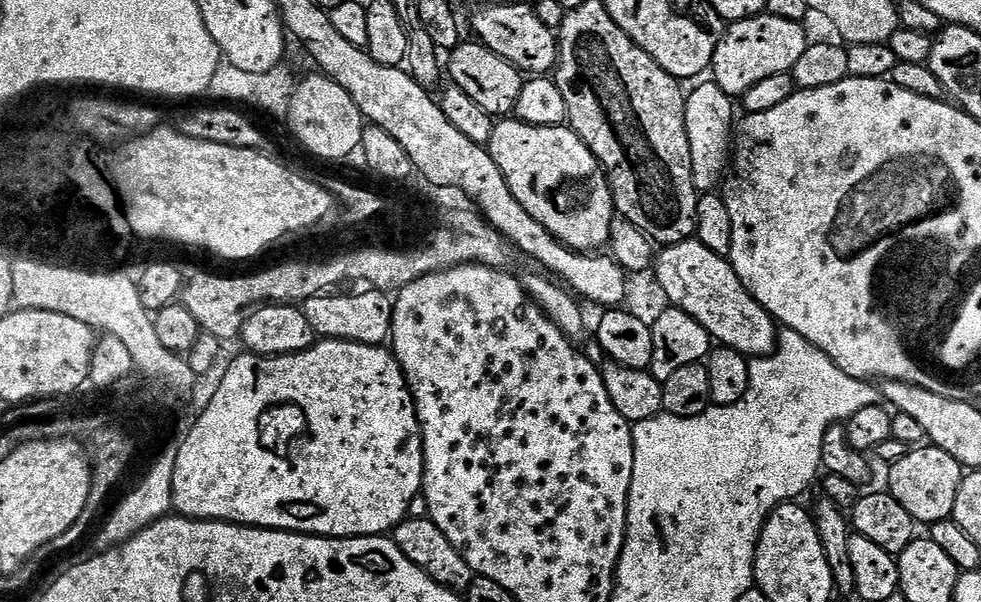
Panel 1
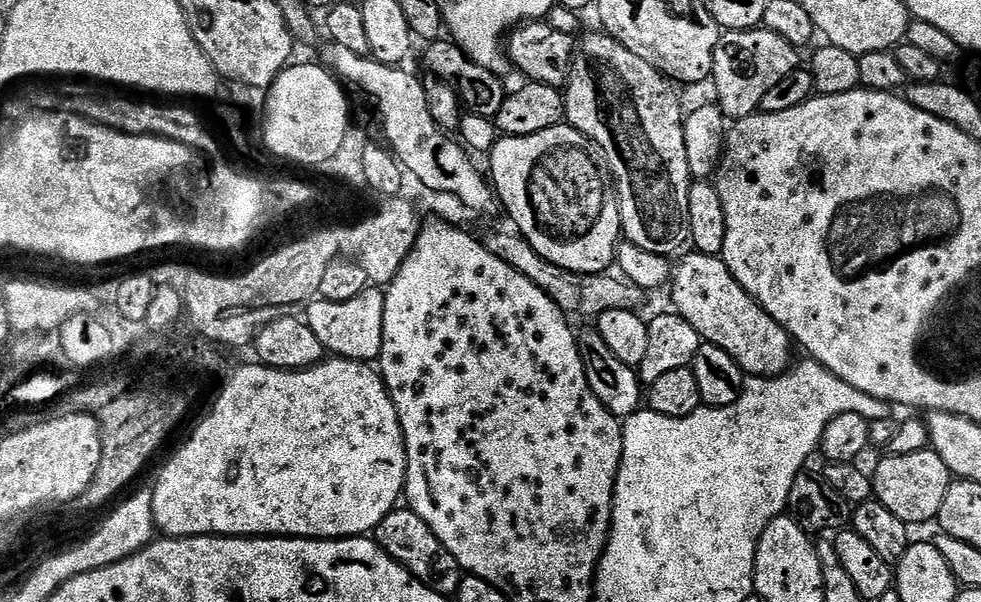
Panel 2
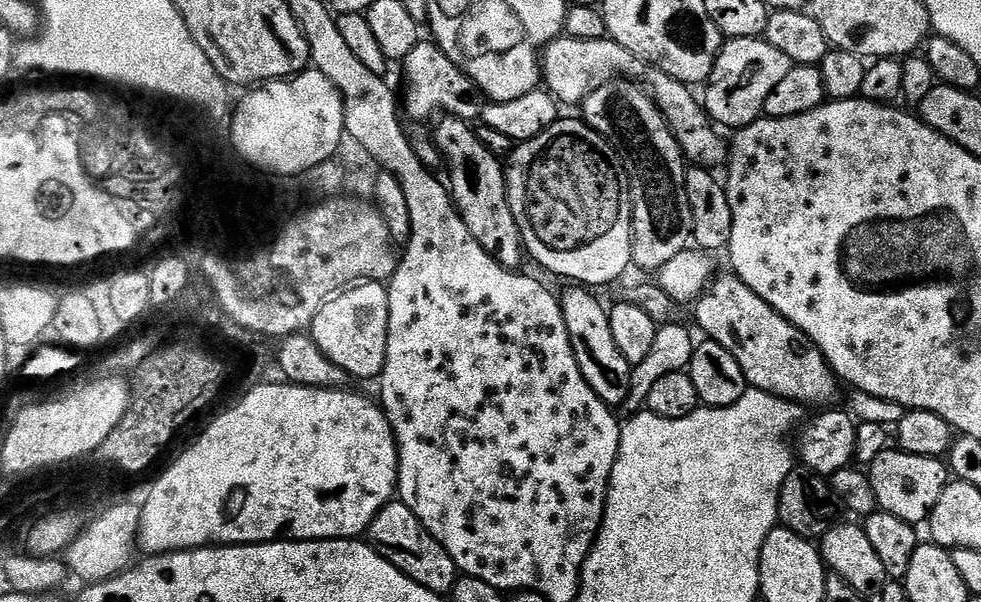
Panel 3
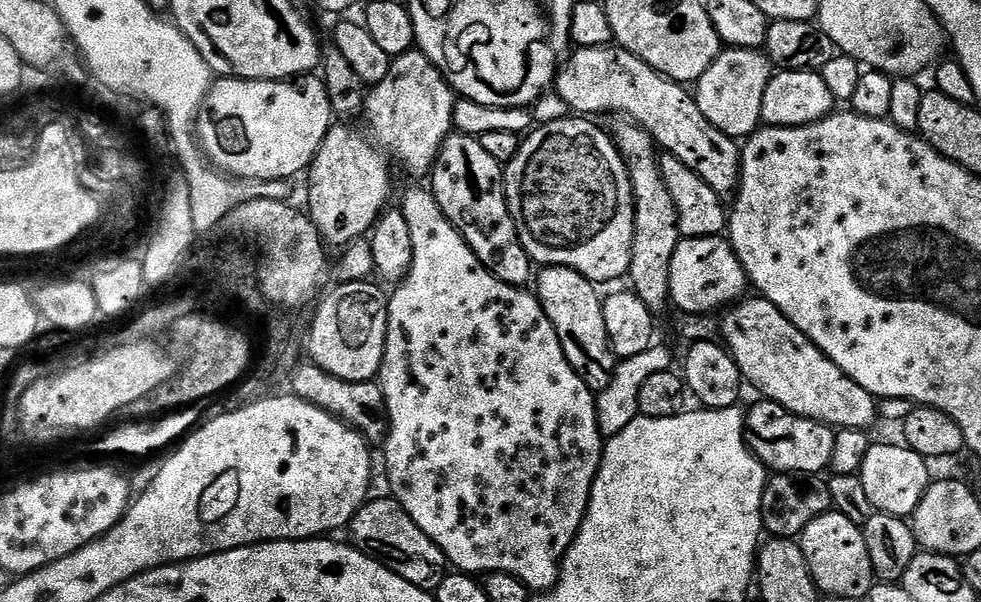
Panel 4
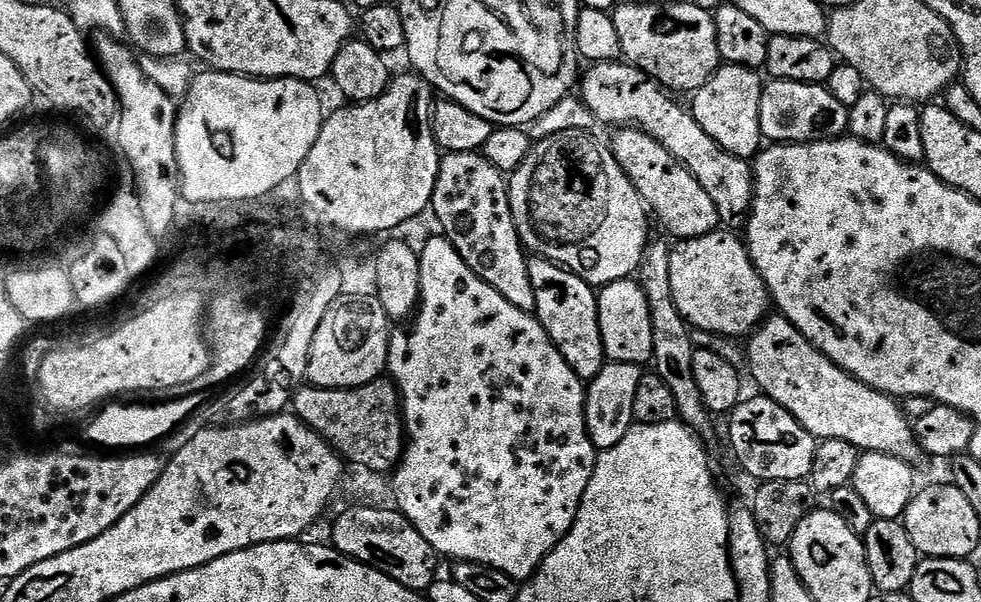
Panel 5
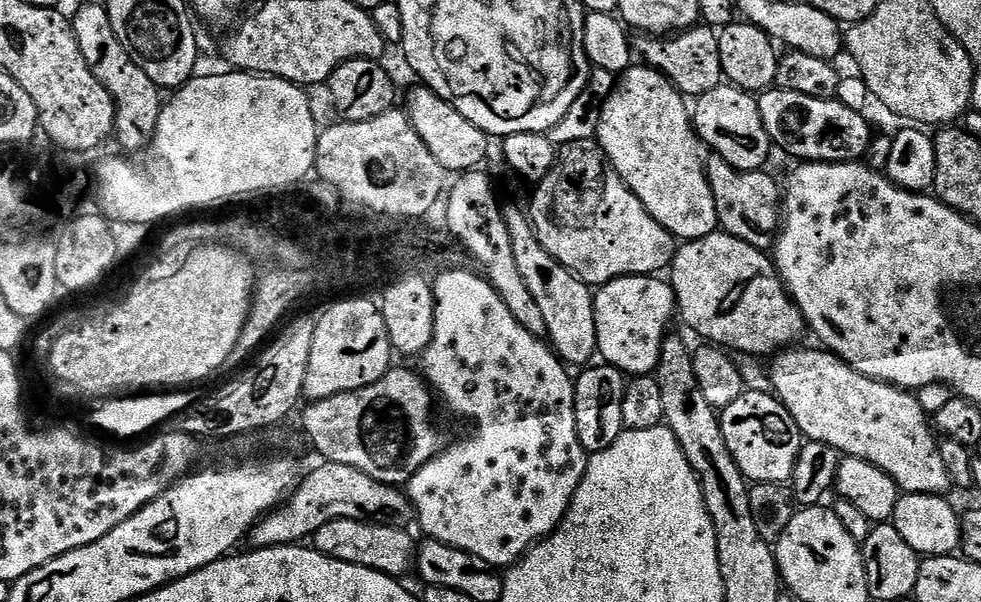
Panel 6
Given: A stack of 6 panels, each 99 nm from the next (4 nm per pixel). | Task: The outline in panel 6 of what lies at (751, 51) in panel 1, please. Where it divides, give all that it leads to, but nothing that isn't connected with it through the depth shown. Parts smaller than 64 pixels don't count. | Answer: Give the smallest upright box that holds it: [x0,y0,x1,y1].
[692,82,774,172]

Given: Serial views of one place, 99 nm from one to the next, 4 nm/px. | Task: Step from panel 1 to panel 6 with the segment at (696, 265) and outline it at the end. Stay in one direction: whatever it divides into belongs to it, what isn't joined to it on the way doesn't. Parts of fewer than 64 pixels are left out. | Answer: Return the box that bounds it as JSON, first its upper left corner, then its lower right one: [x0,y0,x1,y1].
[770,346,953,496]

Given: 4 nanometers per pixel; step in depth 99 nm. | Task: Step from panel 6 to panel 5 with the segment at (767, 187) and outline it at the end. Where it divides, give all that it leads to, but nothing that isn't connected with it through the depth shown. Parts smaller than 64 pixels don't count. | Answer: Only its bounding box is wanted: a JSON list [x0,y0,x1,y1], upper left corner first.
[578,60,756,226]

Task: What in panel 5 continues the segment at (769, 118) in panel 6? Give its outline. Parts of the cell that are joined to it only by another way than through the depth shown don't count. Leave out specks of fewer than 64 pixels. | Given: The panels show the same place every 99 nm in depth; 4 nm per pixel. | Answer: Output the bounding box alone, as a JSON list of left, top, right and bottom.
[760,81,850,144]

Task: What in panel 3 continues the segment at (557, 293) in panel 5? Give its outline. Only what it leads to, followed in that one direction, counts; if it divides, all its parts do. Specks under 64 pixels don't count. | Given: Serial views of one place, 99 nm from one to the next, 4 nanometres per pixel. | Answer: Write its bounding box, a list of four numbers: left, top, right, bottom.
[559,286,633,406]

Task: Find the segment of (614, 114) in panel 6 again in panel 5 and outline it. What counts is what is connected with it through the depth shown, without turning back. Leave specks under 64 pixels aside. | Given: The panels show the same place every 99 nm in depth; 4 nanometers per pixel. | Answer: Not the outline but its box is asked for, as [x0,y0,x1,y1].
[610,126,721,241]

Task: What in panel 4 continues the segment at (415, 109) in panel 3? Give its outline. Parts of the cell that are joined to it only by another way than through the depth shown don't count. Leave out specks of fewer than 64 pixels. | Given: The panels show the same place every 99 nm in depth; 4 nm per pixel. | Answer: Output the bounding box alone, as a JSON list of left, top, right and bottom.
[366,50,457,175]

